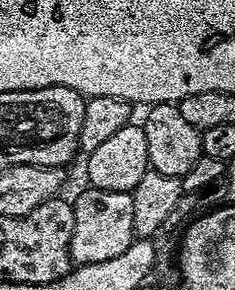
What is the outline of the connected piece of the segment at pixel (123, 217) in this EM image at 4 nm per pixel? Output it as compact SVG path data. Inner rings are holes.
M90 187L89 192L82 194L73 204L75 214L75 230L69 247L69 259L74 265L94 264L95 262L107 262L107 258L119 258L119 254L127 251L135 239L135 206L133 205L132 192L112 192L111 190L99 190Z

